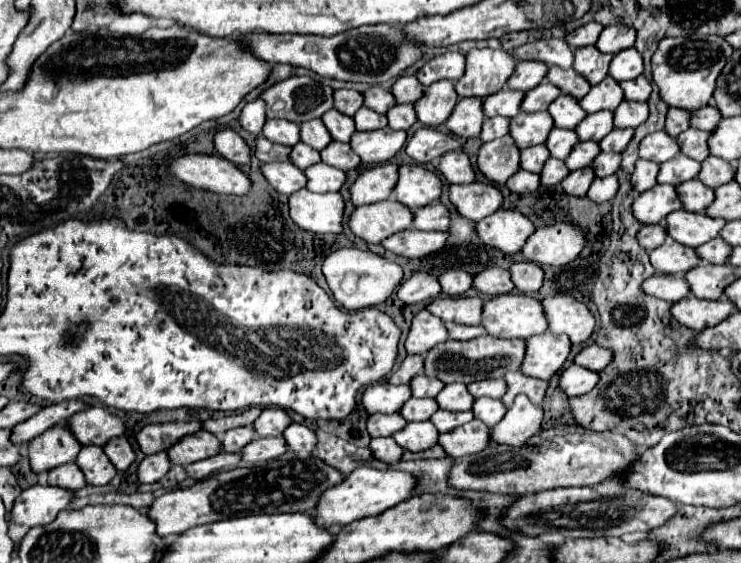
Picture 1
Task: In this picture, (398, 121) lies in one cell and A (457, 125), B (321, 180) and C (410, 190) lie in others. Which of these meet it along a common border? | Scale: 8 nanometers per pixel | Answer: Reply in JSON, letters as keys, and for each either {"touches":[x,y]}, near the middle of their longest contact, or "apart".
{"A":"apart","B":"apart","C":"apart"}

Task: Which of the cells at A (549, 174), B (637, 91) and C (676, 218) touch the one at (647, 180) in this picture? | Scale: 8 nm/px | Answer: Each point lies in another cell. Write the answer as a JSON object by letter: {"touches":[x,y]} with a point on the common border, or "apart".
{"A":"apart","B":"apart","C":"apart"}

